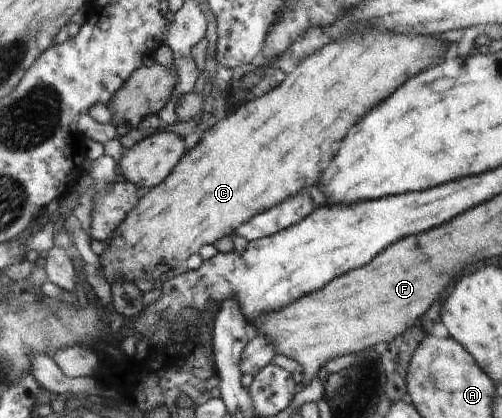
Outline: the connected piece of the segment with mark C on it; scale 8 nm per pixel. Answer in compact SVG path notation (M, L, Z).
M372 28L350 36L346 34L344 40L332 41L316 54L302 59L278 88L242 104L233 114L209 128L206 136L187 151L163 182L139 198L99 256L102 276L110 284L118 280L122 283L138 279L156 281L160 270L170 272L179 265L186 265L190 255L198 253L204 245L214 245L221 238L231 236L258 213L298 195L302 188L318 184L322 170L338 152L346 132L374 106L391 96L400 84L448 58L452 44L436 34L396 34Z

